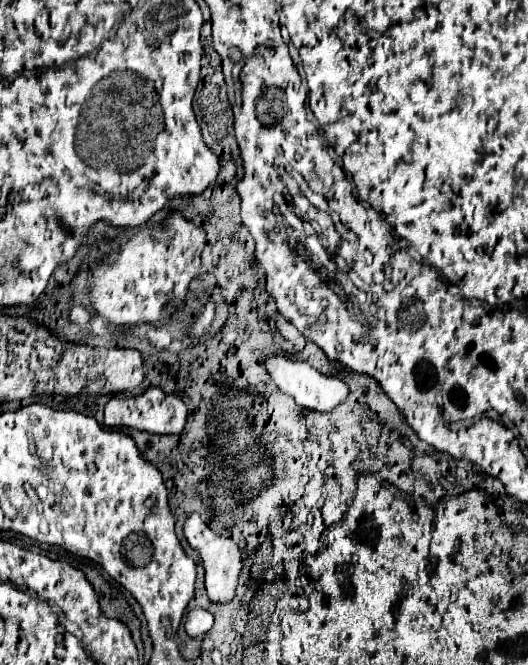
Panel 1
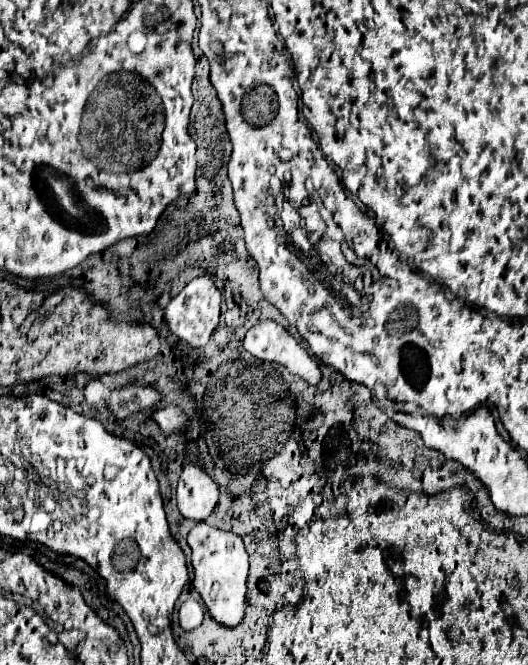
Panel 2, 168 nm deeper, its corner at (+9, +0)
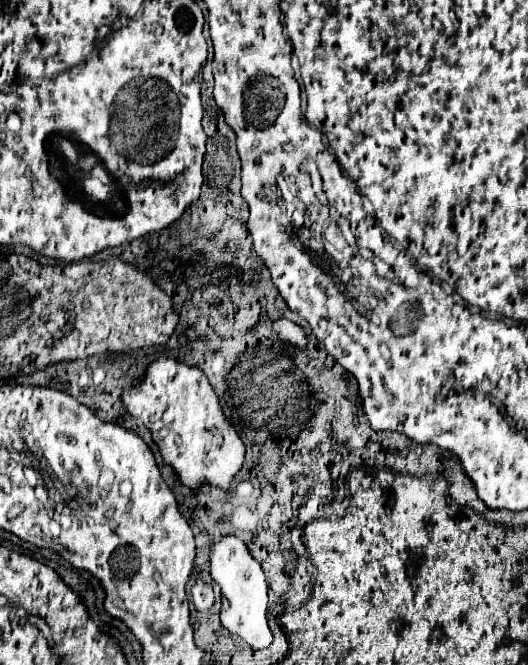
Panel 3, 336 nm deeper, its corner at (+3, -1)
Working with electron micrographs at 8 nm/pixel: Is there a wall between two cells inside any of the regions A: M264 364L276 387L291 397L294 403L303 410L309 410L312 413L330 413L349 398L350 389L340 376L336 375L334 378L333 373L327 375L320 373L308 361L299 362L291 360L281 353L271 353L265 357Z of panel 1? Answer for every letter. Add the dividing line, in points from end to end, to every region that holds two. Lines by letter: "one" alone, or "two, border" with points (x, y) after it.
A: one

